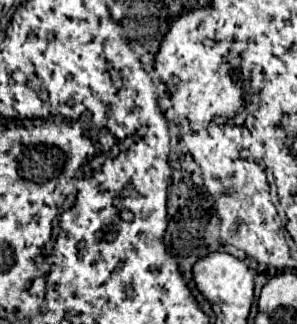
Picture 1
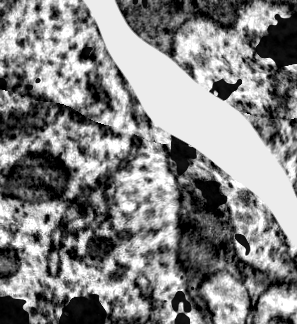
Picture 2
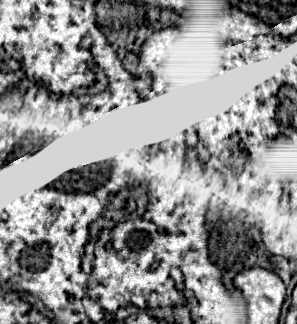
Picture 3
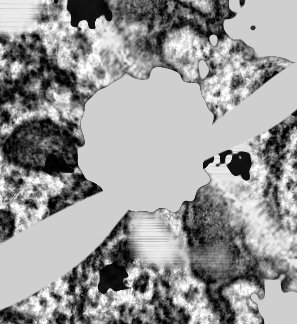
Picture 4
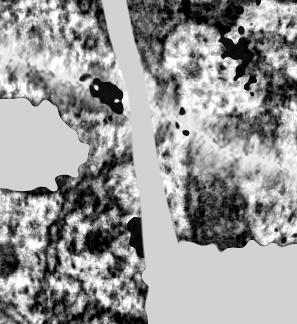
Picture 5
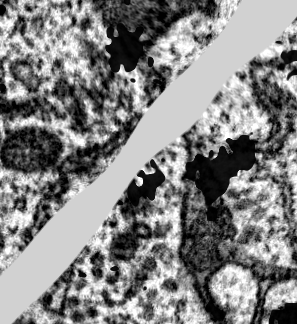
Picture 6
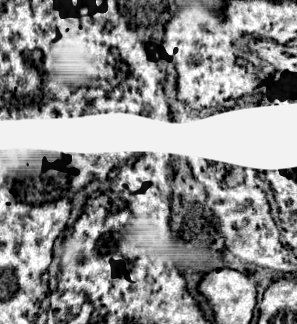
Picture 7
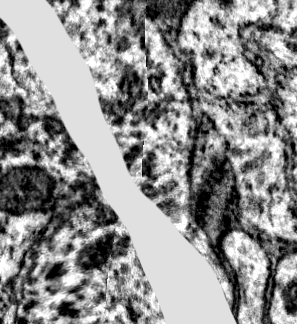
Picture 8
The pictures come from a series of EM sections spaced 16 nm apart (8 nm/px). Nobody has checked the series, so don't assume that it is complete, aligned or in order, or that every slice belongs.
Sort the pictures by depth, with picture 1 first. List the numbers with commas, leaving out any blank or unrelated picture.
1, 6, 8, 7, 5, 2, 3, 4

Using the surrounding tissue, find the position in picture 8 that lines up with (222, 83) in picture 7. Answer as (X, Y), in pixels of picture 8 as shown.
(236, 77)

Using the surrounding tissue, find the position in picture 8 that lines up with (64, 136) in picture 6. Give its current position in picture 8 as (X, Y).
(55, 171)

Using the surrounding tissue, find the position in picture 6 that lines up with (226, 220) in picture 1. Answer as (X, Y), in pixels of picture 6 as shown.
(237, 231)

